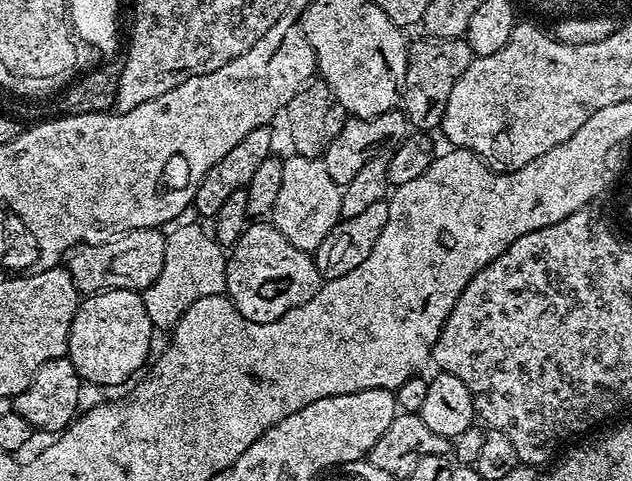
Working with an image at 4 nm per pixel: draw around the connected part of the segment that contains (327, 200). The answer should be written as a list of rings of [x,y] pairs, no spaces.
[[[295,153],[289,154],[289,156],[284,159],[282,189],[278,189],[278,201],[270,212],[270,222],[272,226],[280,230],[282,237],[286,237],[286,241],[290,241],[290,245],[314,253],[320,248],[322,241],[326,241],[326,233],[330,233],[330,229],[334,229],[334,225],[339,223],[342,218],[340,213],[342,209],[342,197],[340,196],[342,188],[330,178],[330,173],[326,173],[323,158],[302,157]]]

